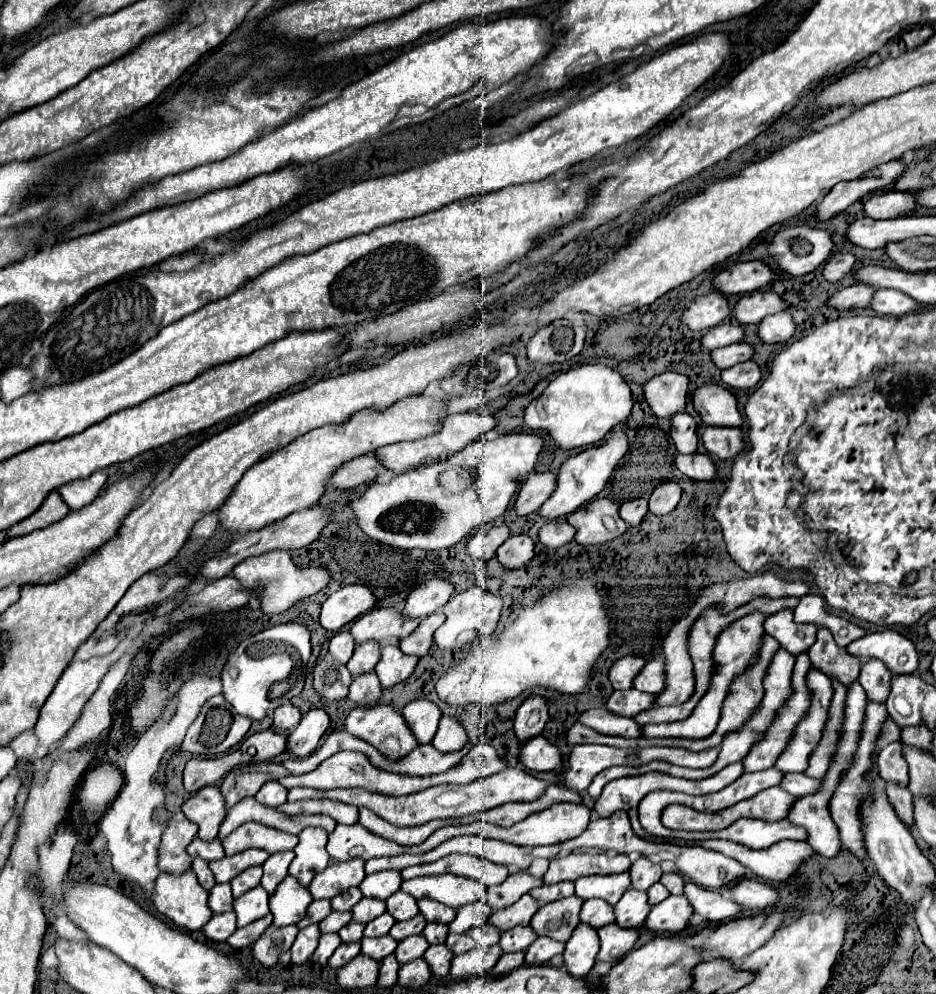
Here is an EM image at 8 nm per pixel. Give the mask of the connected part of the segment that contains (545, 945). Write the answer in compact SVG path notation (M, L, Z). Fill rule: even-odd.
M538 937L526 951L526 965L546 965L554 955L564 951L564 943L552 941L548 937Z

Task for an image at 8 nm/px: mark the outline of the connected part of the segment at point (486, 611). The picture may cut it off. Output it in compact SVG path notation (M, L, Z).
M470 587L462 593L456 593L446 605L444 605L444 615L446 621L436 629L434 641L440 649L458 649L462 645L472 643L476 637L490 637L498 625L502 611L502 599L484 587Z

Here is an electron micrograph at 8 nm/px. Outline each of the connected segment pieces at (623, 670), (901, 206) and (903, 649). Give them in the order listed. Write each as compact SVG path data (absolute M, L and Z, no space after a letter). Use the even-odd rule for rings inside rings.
M624 657L610 669L610 683L614 689L632 689L634 677L642 671L646 661L642 657Z
M890 191L890 193L882 193L866 199L862 203L862 209L870 219L894 219L894 217L912 213L916 209L916 201L912 193Z
M892 629L868 633L848 645L846 651L862 661L880 659L894 675L910 675L918 667L918 653L914 643Z

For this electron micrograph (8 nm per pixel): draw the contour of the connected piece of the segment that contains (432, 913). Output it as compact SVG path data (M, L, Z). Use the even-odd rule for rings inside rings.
M420 899L418 907L420 907L420 913L426 917L426 921L450 923L456 915L456 911L452 911L450 907L442 905L440 901L434 901L434 899Z

